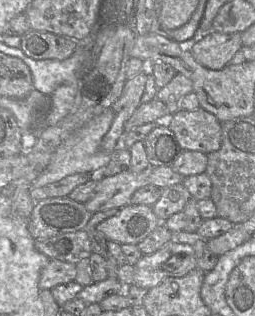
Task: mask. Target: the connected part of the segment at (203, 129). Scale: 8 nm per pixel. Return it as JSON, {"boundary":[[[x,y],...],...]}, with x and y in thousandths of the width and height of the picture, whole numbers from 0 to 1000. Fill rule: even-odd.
{"boundary":[[[792,339],[757,351],[706,345],[659,370],[655,389],[718,475],[784,478],[804,487],[824,487],[851,478],[867,462],[867,386],[847,367],[800,348]]]}

